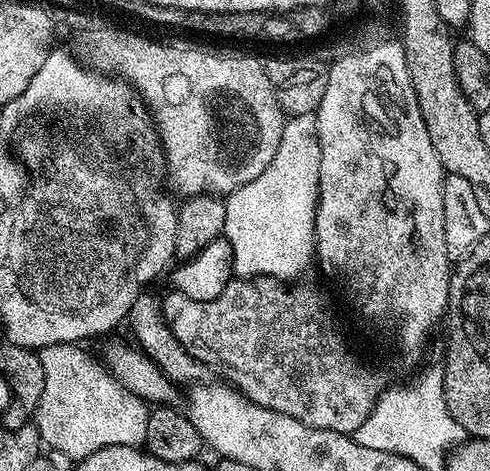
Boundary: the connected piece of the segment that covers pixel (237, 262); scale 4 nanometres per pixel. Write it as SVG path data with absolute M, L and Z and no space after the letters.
M303 114L291 116L282 128L282 140L274 160L266 164L262 176L254 176L250 184L227 195L224 207L226 220L222 231L232 249L232 269L240 280L251 280L258 277L289 280L311 259L314 254L316 236L316 201L320 191L320 149L316 131L316 115Z

